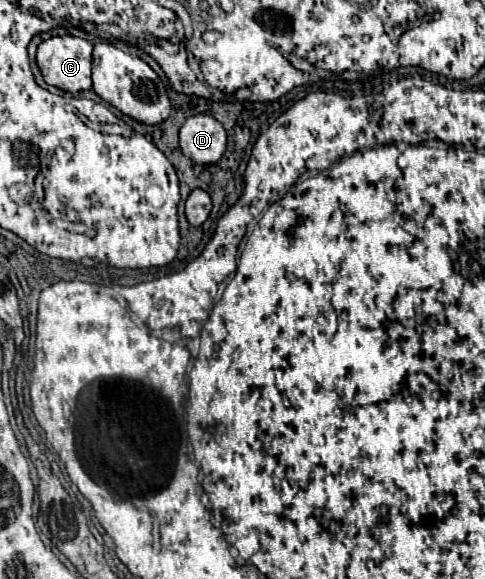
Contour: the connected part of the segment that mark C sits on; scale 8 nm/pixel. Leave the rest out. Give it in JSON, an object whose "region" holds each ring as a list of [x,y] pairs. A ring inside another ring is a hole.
{"region":[[[61,35],[61,37],[49,37],[37,47],[37,65],[43,73],[43,79],[47,85],[53,85],[57,89],[79,93],[91,89],[91,51],[93,43],[85,41],[81,37],[73,35]]]}

